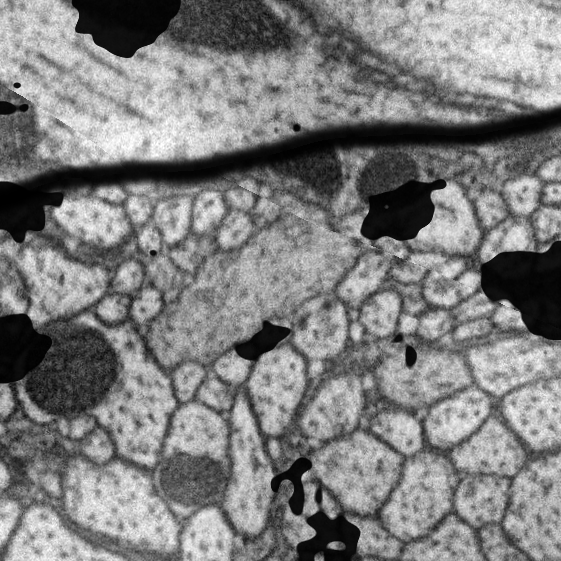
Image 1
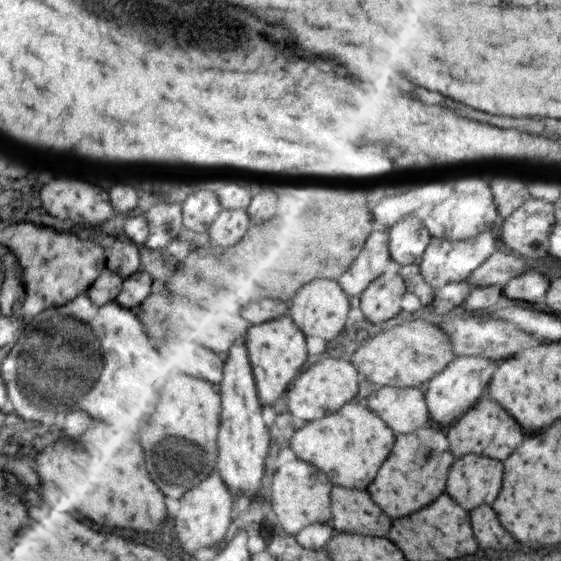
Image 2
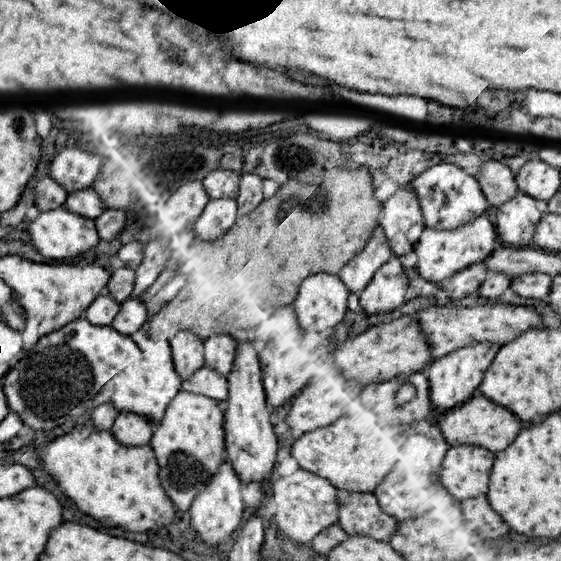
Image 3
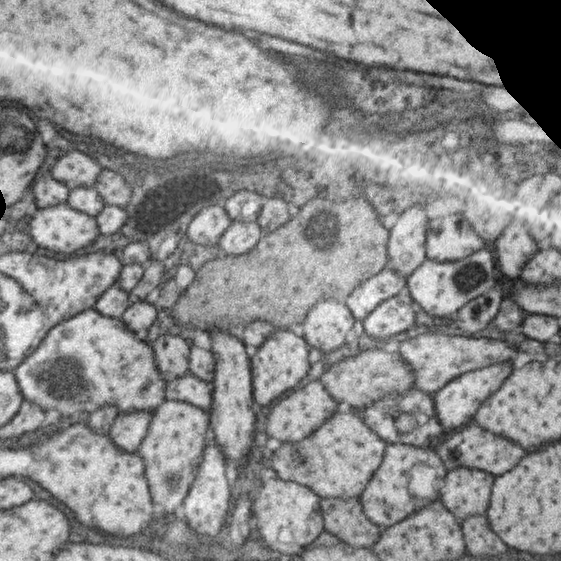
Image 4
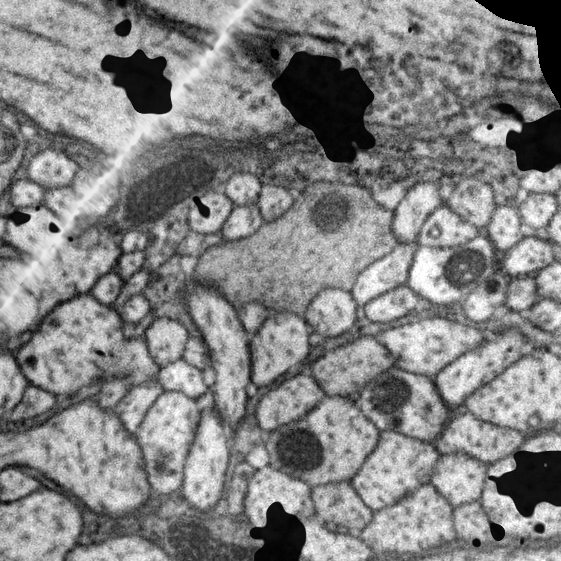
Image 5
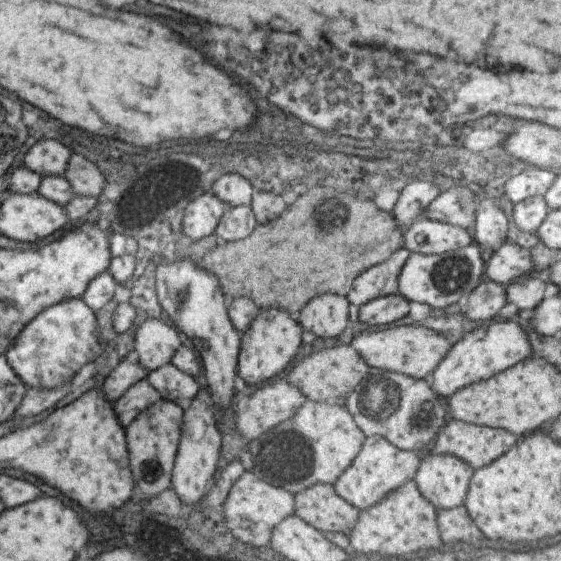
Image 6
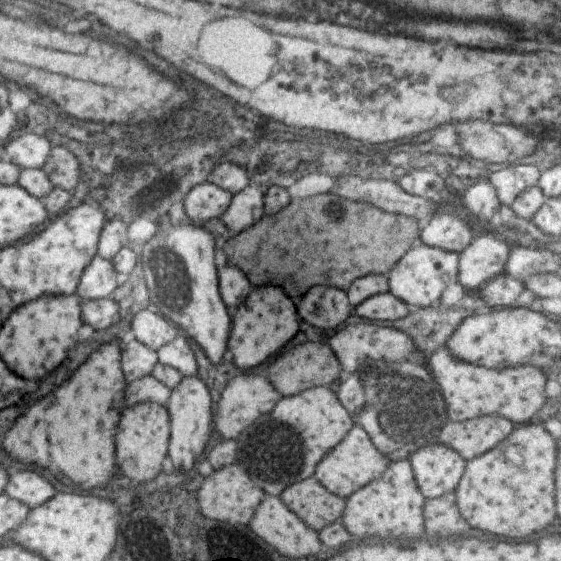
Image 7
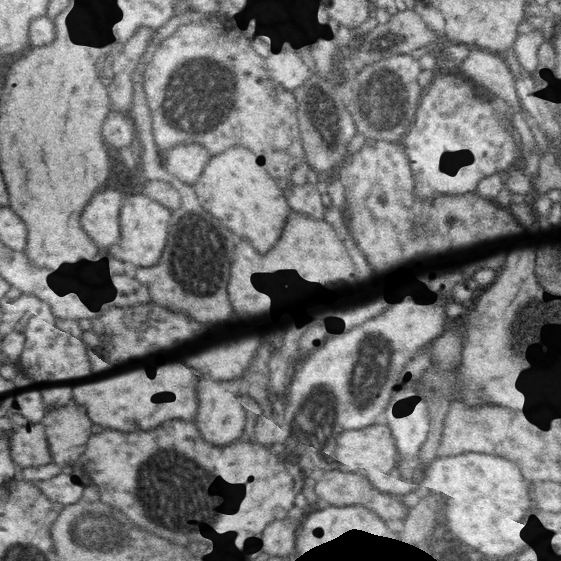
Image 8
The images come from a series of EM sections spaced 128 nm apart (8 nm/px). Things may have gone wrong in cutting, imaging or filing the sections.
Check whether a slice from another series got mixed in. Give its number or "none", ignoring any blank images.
8

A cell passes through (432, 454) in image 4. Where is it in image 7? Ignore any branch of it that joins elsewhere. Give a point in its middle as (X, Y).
(354, 463)

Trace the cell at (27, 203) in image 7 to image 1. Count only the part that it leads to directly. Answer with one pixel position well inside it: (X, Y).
(93, 222)

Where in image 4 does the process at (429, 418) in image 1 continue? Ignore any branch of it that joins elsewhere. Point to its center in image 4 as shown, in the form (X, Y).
(455, 404)

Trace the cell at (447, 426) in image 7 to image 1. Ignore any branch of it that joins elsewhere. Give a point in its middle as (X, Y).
(493, 449)

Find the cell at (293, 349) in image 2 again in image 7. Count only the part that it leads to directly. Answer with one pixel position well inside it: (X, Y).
(260, 328)

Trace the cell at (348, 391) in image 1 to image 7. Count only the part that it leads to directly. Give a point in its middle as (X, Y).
(245, 398)

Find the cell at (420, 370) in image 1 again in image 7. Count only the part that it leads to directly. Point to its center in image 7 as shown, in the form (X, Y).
(311, 365)

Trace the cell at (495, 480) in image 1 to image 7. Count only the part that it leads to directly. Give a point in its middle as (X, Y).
(436, 469)

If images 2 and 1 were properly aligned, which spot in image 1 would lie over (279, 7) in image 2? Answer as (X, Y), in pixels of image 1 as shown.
(279, 0)

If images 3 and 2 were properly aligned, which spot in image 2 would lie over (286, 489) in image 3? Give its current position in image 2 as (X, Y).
(275, 479)

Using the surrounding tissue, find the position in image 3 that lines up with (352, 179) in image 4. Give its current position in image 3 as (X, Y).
(329, 153)

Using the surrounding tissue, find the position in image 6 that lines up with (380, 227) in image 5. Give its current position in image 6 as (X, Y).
(373, 234)

